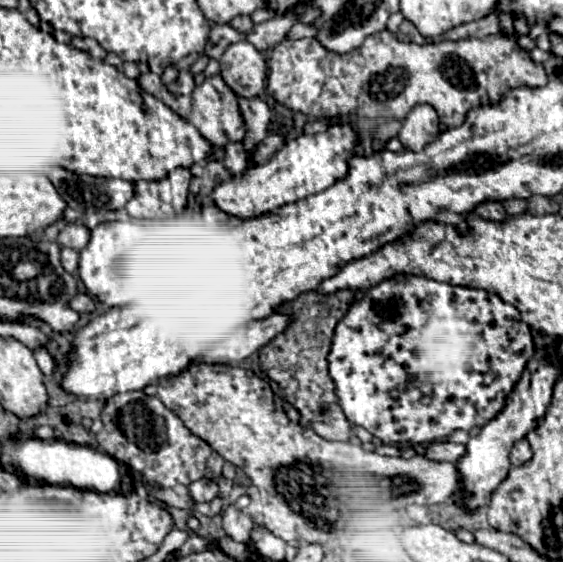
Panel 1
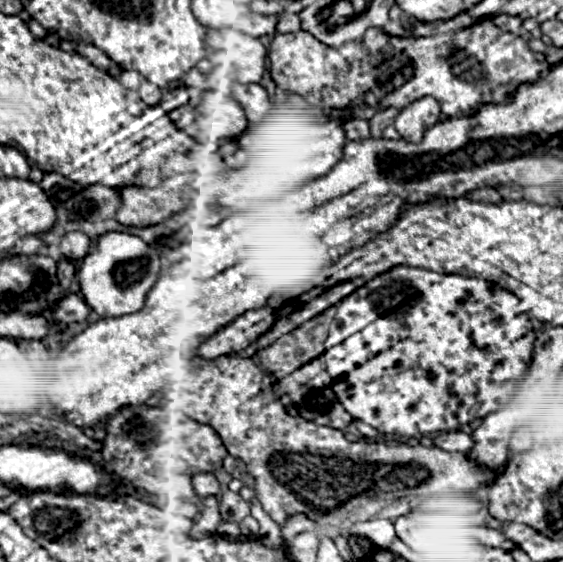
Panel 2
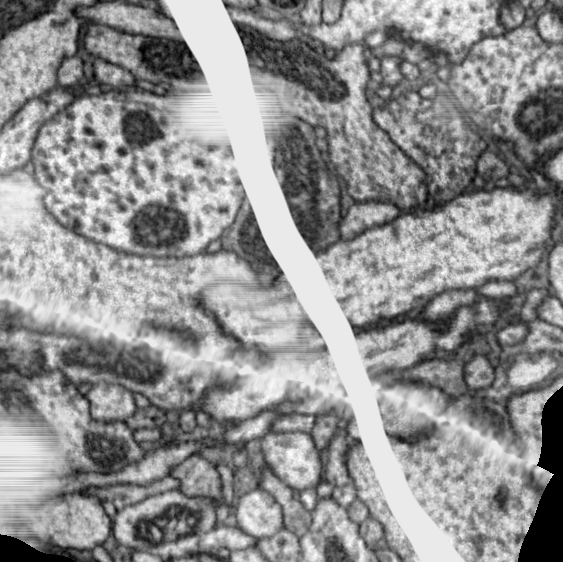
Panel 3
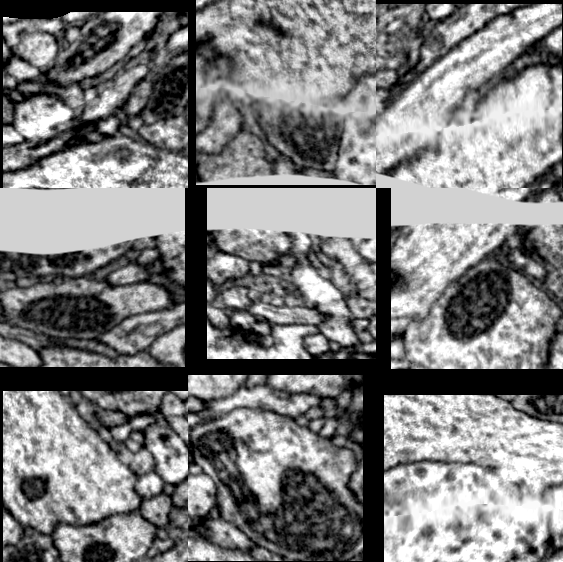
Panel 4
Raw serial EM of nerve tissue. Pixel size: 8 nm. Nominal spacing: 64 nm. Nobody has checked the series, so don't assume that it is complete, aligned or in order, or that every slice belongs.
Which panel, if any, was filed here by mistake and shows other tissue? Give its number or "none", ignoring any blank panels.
none

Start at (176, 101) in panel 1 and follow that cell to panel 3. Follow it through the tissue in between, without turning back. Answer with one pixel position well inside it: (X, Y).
(335, 472)

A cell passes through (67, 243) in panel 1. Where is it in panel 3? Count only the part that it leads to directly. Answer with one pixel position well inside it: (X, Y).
(478, 375)

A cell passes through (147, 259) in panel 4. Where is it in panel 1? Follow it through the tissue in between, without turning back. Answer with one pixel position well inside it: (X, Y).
(520, 455)

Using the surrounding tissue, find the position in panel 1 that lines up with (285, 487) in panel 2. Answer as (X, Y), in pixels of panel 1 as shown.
(284, 497)

